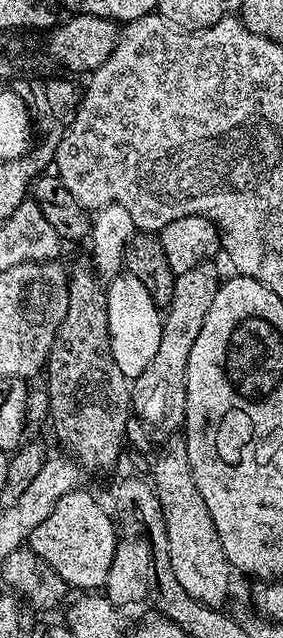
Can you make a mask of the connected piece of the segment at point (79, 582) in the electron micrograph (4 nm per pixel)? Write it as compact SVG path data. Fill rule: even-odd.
M77 488L54 504L54 512L34 528L27 545L47 566L54 568L70 588L77 586L80 592L96 592L105 585L117 541L118 526L113 515L96 503L94 495Z

